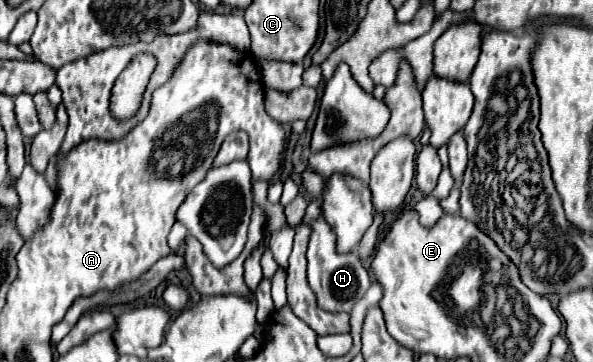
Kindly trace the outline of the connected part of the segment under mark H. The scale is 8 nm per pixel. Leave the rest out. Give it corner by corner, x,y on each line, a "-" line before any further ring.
314,220
312,224
312,236
308,244
308,282
314,290
320,308
328,312
346,312
350,314
356,300
362,300
364,292
370,288
370,272
366,270
364,262
358,258
358,254
338,254
336,252
336,236
332,228
324,220

